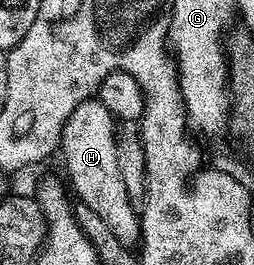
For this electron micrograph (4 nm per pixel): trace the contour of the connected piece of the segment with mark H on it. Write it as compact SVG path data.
M97 97L84 100L62 127L60 156L66 162L66 171L70 174L68 183L77 202L88 205L88 209L116 233L116 241L133 248L140 239L140 215L132 205L124 177L120 175L120 161L116 161L118 135L114 126L114 116L104 109Z

